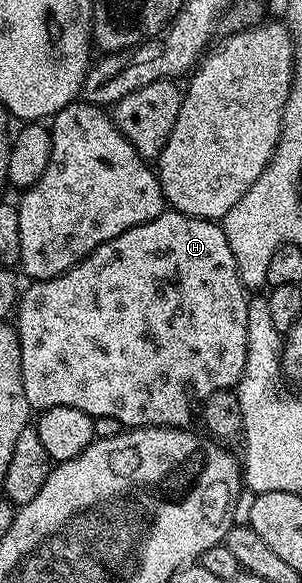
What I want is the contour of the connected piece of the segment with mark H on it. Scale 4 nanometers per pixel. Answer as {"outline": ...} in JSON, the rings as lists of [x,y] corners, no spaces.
{"outline":[[[174,209],[164,210],[153,221],[129,229],[115,239],[102,243],[91,255],[86,255],[76,267],[70,267],[52,279],[40,279],[24,290],[17,304],[17,330],[21,345],[21,381],[25,385],[25,397],[36,412],[42,413],[57,405],[69,405],[81,409],[92,417],[117,417],[124,428],[181,427],[186,428],[191,418],[196,418],[197,408],[213,393],[234,388],[245,369],[245,353],[249,345],[247,300],[248,288],[243,286],[237,273],[237,261],[233,261],[233,249],[225,237],[222,226],[209,219],[194,219]]]}

